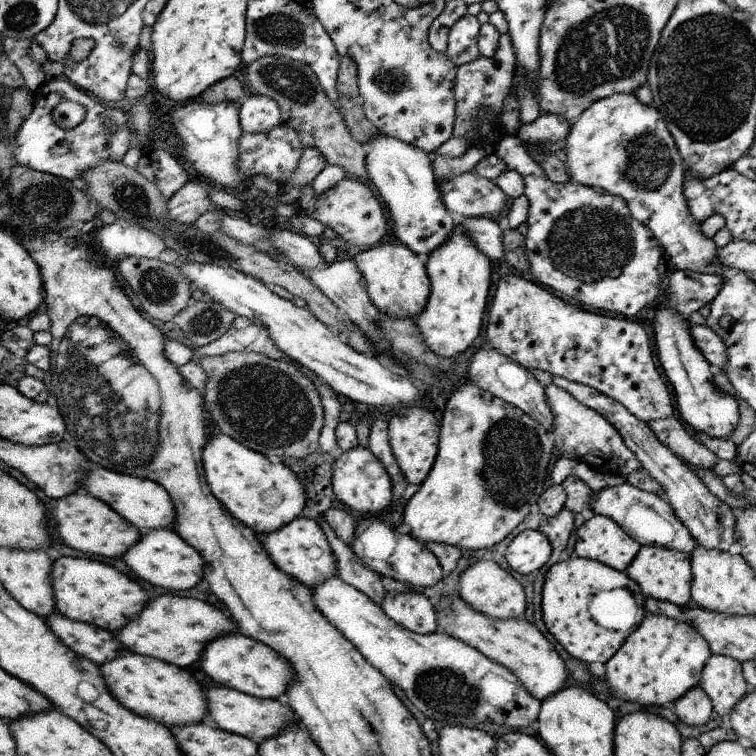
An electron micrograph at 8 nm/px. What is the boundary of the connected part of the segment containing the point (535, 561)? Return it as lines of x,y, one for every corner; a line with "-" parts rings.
524,530
506,548
506,560
514,572
530,574
540,572
549,564
552,546
538,530

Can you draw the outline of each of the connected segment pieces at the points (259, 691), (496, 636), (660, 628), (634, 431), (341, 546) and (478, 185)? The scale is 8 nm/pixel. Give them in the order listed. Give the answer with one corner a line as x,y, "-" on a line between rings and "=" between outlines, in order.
226,634
212,640
197,666
202,666
202,674
212,685
221,685
264,699
275,699
280,694
286,694
296,678
296,672
283,655
262,642
256,642
248,636
244,638
242,634
=
446,596
435,605
438,606
436,614
441,632
459,639
484,654
484,657
490,661
508,668
524,686
524,690
528,690
528,694
532,694
536,700
542,702
544,698
558,694
558,690
566,688
564,683
570,675
568,668
554,646
548,642
534,623
524,618
510,618
510,620
488,618
472,610
472,606
468,606
460,597
=
646,613
646,616
644,616
644,620
642,620
642,623
640,626
636,628
628,636
628,639
626,642
624,642
624,645
604,664
602,667
603,671
603,679
606,682
606,687
609,690
609,694
620,699
624,700
626,702
638,702
641,706
670,706
672,707
673,702
676,702
678,698
682,698
684,694
688,694
692,690
692,688
696,688
701,683
702,679
702,670
704,670
704,666
706,666
706,662
708,658
712,655
712,652
710,651
710,648
708,647
708,642
696,632
696,630
693,628
692,625
689,625
685,620
672,620
672,618
668,618
666,616
660,615
660,614
650,614
=
553,376
552,382
555,386
566,390
568,394
572,394
572,397
576,398
578,402
592,408
608,420
608,423
620,434
626,447
638,458
642,469
662,486
667,502
672,506
672,510
675,510
674,515
690,530
697,545
706,550
715,549
728,552
730,546
735,542
733,535
737,511
714,496
704,486
702,480
658,440
648,423
638,420
636,416
625,410
620,402
613,401
612,398
593,390
590,386
558,376
=
325,520
319,524
324,528
323,532
335,555
337,561
336,575
346,584
350,584
359,592
366,594
370,600
380,606
384,596
386,596
384,584
380,580
381,576
363,565
354,555
351,546
348,546
344,540
340,540
338,534
328,526
=
464,172
438,184
444,206
459,217
496,218
508,206
509,198
492,180
478,174

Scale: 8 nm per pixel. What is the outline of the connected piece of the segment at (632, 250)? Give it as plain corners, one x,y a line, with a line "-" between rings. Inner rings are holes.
542,172
526,174
524,196
528,201
528,232
525,236
529,277
561,299
604,315
633,319
644,307
654,307
662,290
658,265
661,245
648,226
632,218
628,204
617,195
600,194
578,182
550,182
-
548,224
554,228
554,242
548,234

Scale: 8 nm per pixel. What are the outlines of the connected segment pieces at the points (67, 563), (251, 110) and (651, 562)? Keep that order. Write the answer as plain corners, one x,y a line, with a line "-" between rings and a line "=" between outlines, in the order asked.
54,556
51,583
54,587
56,612
73,621
92,623
113,634
138,616
146,604
146,592
141,584
130,580
114,566
88,557
=
256,94
241,105
239,122
243,134
262,134
281,125
282,108
274,99
=
641,546
640,552
628,566
626,574
633,582
637,583
637,586
640,586
645,598
670,602
680,608
684,608
692,602
692,570
690,558
684,552
658,546

